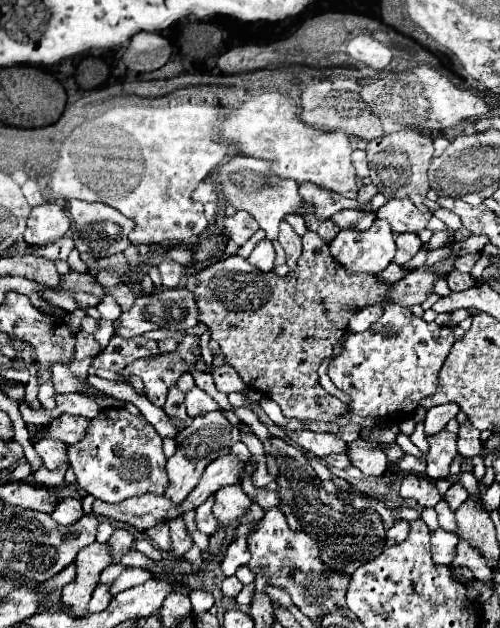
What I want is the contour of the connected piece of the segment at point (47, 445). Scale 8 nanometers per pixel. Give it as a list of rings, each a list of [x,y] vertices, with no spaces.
[[[41,438],[35,444],[35,450],[37,450],[43,466],[49,470],[55,470],[59,464],[67,462],[67,446],[53,438]]]

